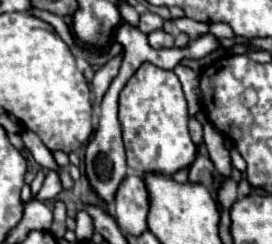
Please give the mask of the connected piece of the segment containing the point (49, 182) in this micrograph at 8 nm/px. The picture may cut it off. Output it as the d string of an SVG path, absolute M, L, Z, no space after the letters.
M47 171L47 177L43 181L43 187L39 189L39 193L35 195L35 199L39 201L49 201L49 199L55 199L59 193L61 193L61 181L59 181L59 175L55 171Z

